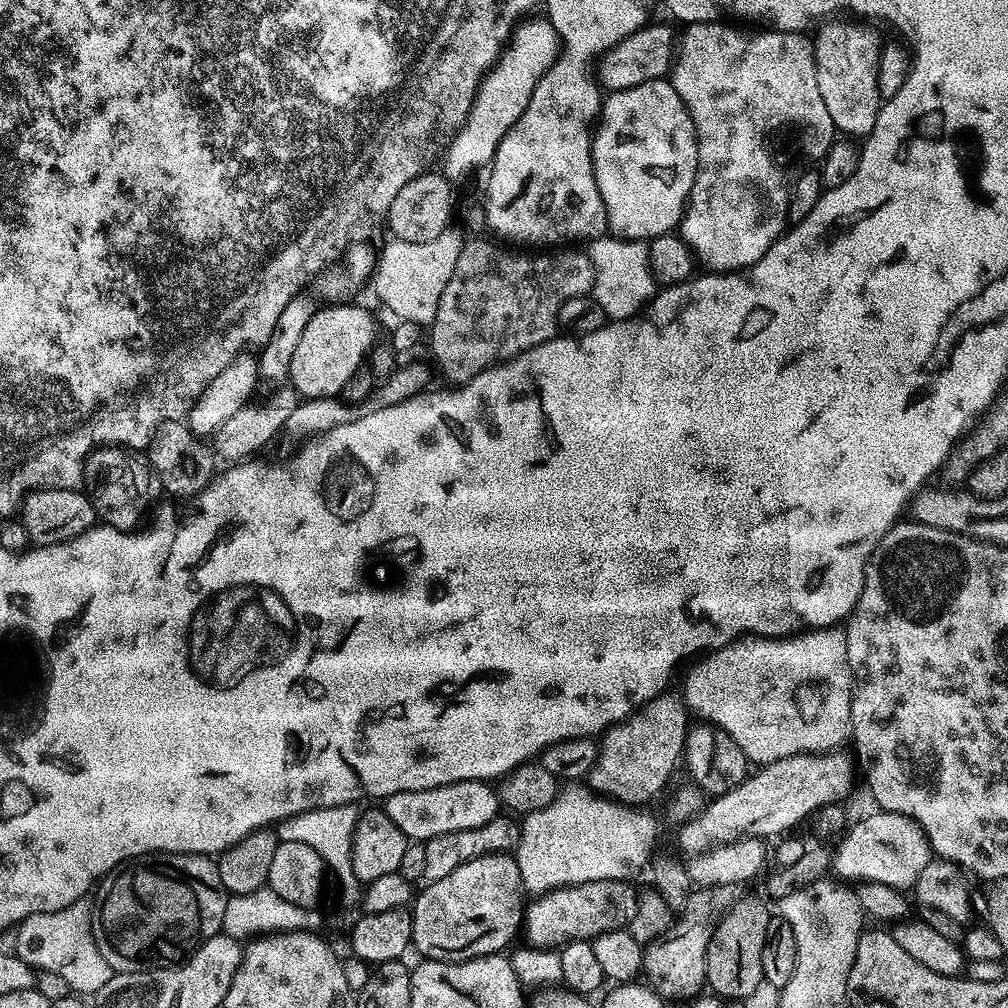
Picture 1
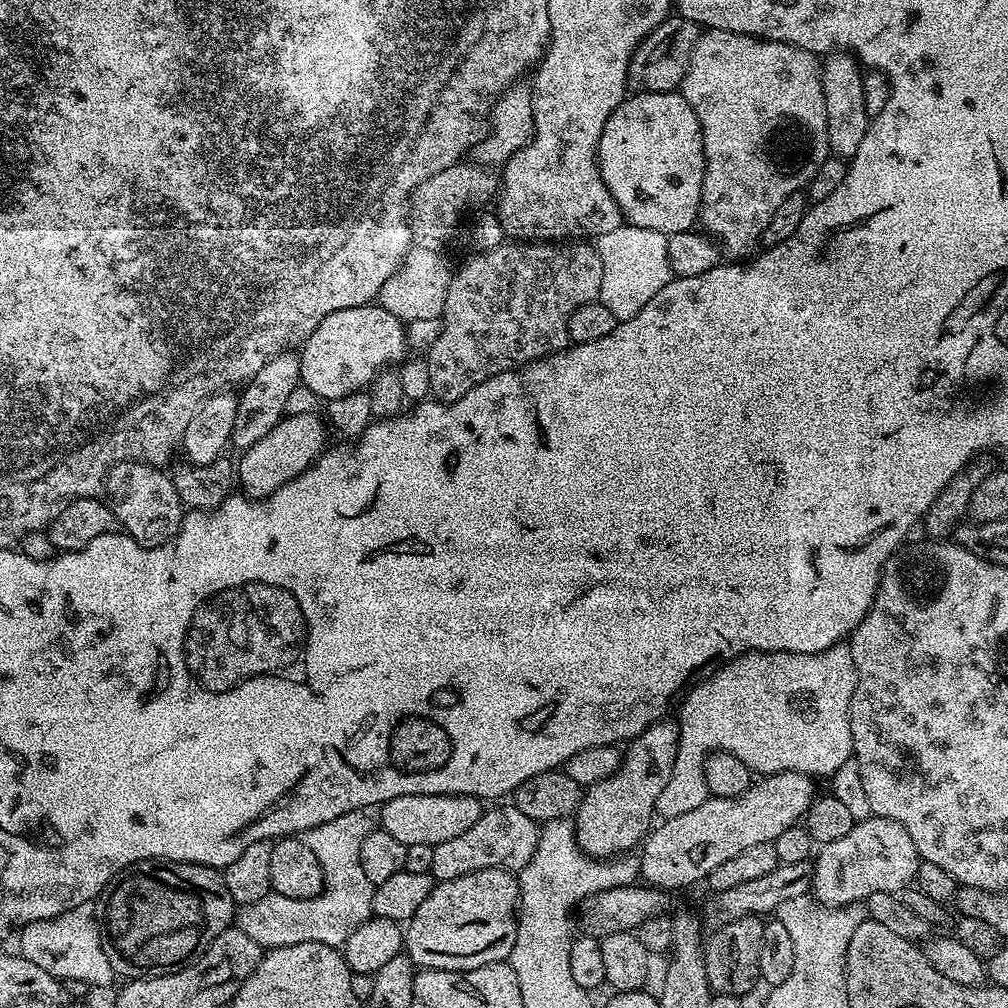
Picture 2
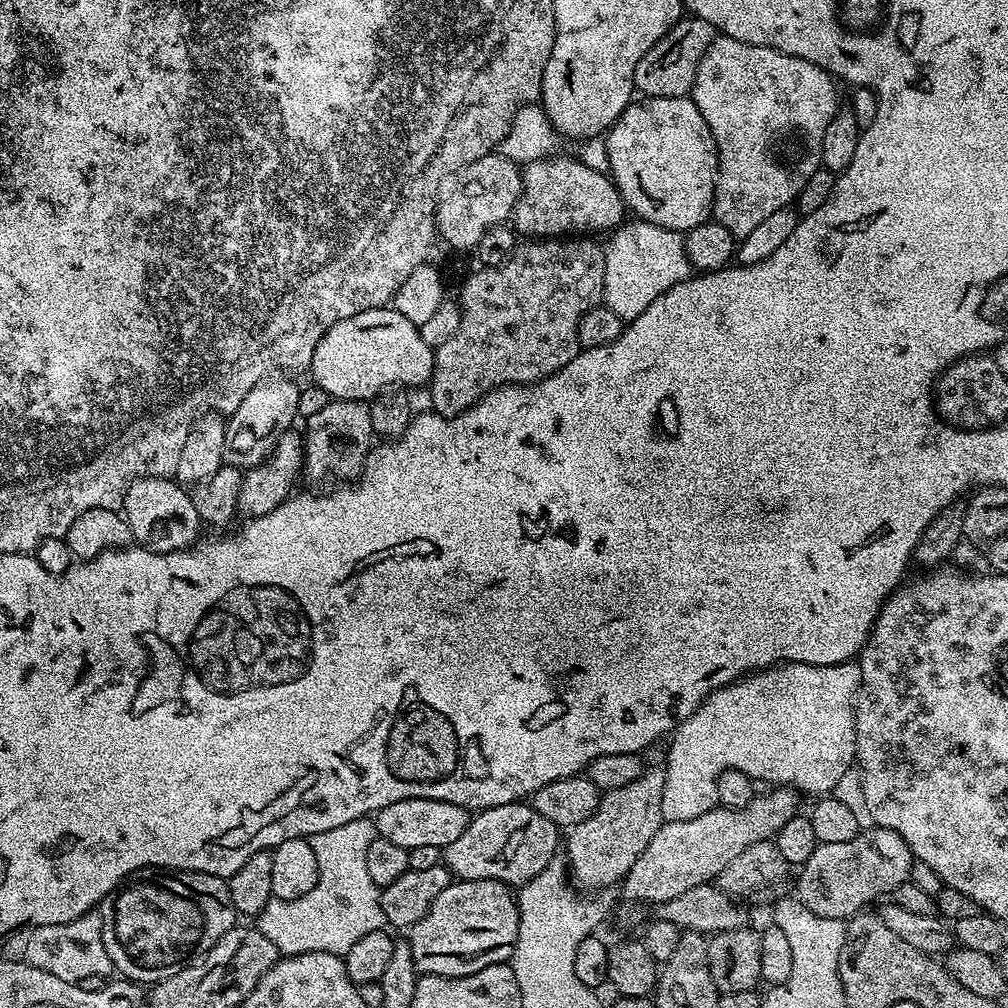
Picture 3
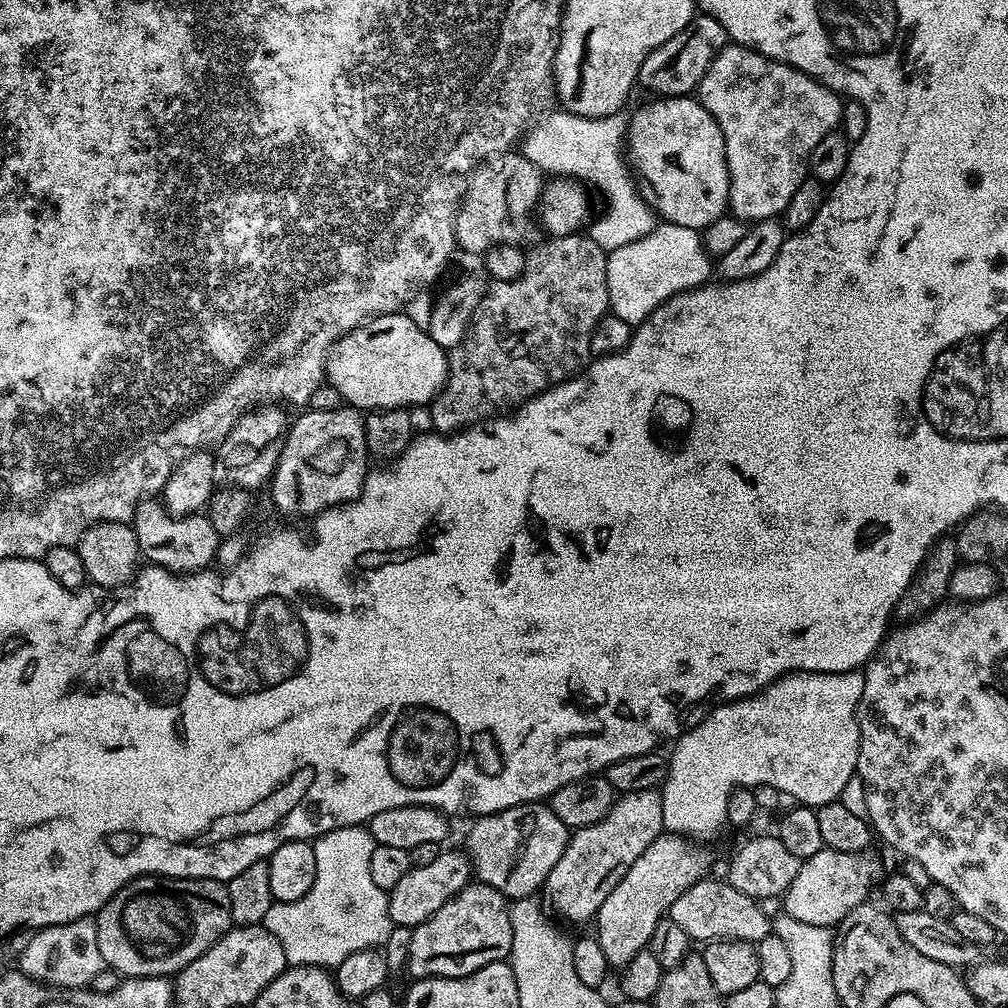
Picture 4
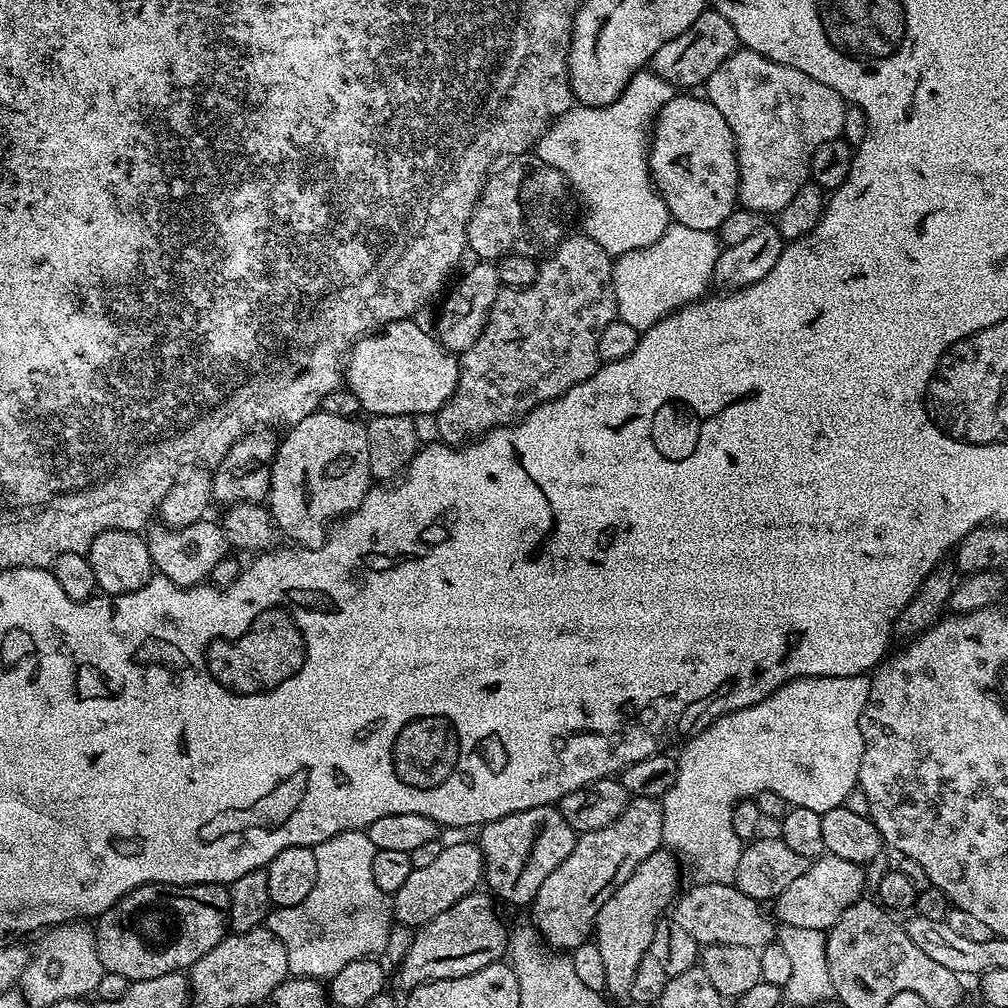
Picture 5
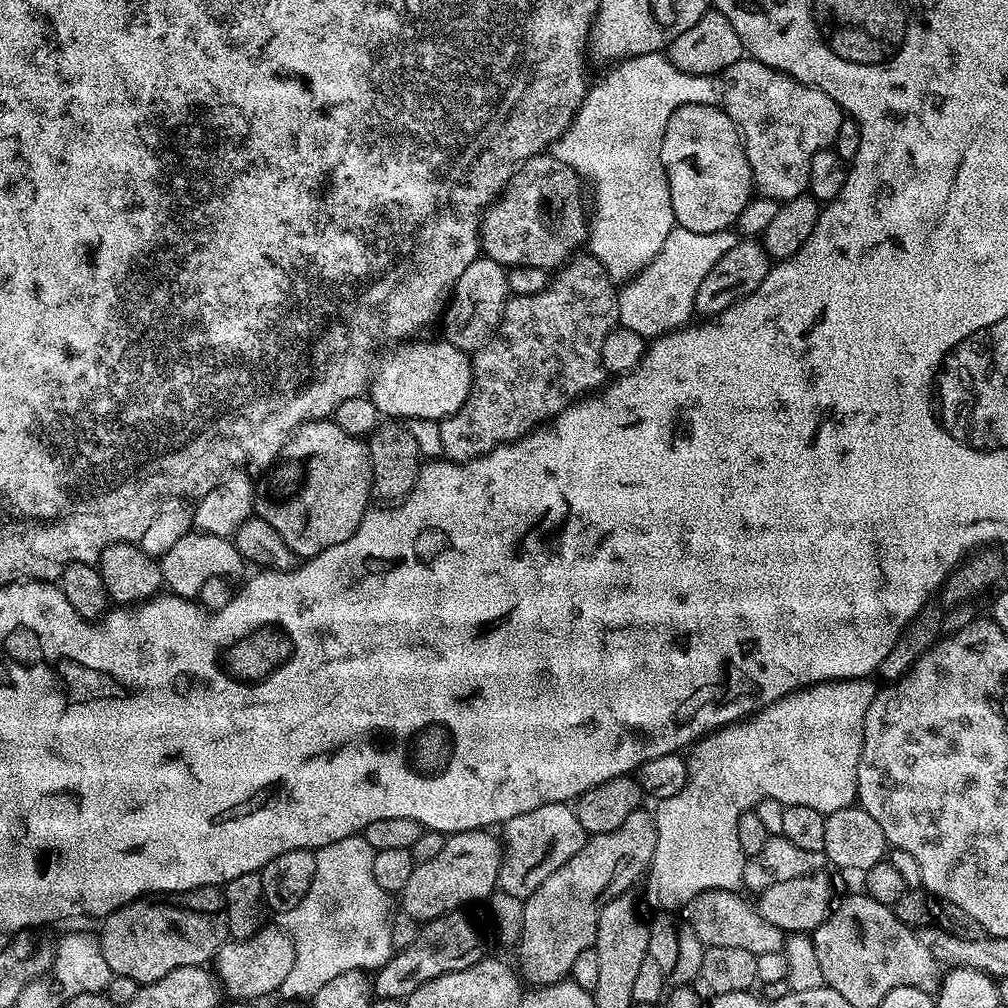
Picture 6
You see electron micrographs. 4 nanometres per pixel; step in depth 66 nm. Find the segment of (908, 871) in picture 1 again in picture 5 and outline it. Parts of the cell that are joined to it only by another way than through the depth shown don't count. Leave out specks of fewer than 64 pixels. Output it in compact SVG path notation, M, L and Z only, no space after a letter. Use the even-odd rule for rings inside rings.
M823 855L809 863L806 874L794 878L786 890L774 901L774 916L780 924L803 926L805 930L824 932L838 922L850 905L865 895L864 872L861 865L846 862L846 858Z

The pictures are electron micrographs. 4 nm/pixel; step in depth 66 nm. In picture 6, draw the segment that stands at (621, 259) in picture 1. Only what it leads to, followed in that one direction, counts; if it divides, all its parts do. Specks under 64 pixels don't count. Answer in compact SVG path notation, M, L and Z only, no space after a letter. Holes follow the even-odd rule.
M732 230L696 233L692 236L692 260L688 260L684 252L672 252L672 244L668 244L668 256L654 257L619 289L620 324L646 338L664 336L667 332L685 327L693 319L695 295L698 294L702 280L713 269L714 264L734 248L737 241L737 233Z

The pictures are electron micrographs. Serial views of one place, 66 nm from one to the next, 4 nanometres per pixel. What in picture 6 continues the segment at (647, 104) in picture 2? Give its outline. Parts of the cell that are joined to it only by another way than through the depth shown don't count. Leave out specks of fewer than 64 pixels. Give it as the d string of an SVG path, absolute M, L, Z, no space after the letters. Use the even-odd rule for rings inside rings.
M687 104L666 122L662 162L669 182L673 218L679 227L710 234L731 229L742 206L753 199L754 185L744 139L736 123L716 104Z

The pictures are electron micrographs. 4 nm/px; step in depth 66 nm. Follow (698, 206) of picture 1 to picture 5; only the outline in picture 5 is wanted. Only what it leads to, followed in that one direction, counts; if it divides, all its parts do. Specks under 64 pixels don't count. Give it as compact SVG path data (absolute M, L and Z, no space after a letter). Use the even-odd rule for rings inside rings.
M741 47L714 74L710 74L706 85L706 99L714 106L727 124L736 139L736 157L738 158L738 174L740 175L740 194L738 204L751 212L761 214L779 214L798 194L803 184L809 183L812 170L814 150L822 146L822 142L839 140L842 136L842 122L846 102L830 86L822 86L810 74L802 74L802 70L794 70L785 64L774 62L749 48Z

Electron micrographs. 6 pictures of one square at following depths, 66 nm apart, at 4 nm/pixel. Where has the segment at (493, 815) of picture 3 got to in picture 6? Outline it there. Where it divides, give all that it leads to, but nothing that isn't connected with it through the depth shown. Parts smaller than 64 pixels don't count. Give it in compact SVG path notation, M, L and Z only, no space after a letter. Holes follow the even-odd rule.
M543 804L538 810L526 810L518 818L510 818L502 825L502 851L500 853L499 891L514 894L514 898L527 900L558 866L566 866L578 850L582 850L586 833L578 822L575 807L563 804Z

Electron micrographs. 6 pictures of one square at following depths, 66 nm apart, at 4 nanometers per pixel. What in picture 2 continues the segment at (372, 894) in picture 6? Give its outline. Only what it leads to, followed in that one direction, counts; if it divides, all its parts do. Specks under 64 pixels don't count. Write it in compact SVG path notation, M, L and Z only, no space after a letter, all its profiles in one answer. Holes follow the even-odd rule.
M364 810L343 812L322 826L314 826L302 834L306 846L322 866L324 889L309 900L286 898L277 892L267 892L253 904L243 905L238 912L238 926L242 934L254 938L261 949L294 946L300 942L322 942L340 948L362 926L372 919L372 890L370 878L362 871L362 842L374 830L374 820Z

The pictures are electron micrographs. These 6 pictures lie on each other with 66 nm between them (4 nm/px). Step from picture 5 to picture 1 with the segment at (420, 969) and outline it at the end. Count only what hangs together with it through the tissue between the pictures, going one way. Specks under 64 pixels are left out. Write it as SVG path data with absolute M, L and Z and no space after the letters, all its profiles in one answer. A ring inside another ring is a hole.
M496 853L464 862L446 878L438 878L423 885L424 889L415 893L410 905L412 917L412 943L425 960L441 960L457 964L483 956L494 956L505 951L504 947L521 931L525 923L526 893L522 874L518 870L515 855Z

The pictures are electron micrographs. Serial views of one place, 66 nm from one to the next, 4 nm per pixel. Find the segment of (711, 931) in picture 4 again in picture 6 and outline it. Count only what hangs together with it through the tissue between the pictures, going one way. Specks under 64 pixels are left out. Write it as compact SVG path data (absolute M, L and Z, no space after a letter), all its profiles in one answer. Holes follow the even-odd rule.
M706 890L684 905L683 919L688 921L688 925L692 927L694 934L698 934L700 941L710 948L735 946L741 950L750 950L750 954L755 956L783 952L786 933L778 926L766 922L755 903L751 899L747 900L747 895L740 895L739 891Z

